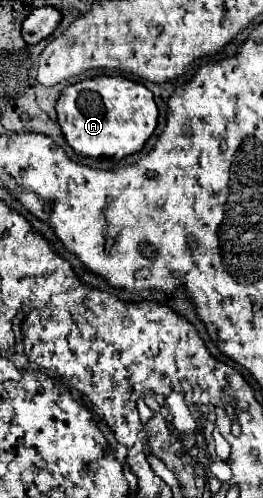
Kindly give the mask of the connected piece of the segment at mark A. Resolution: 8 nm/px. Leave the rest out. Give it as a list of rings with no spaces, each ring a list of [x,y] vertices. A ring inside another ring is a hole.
[[[96,77],[66,87],[56,103],[56,113],[68,145],[78,155],[92,159],[124,159],[142,151],[158,125],[158,107],[152,91],[126,77]]]

